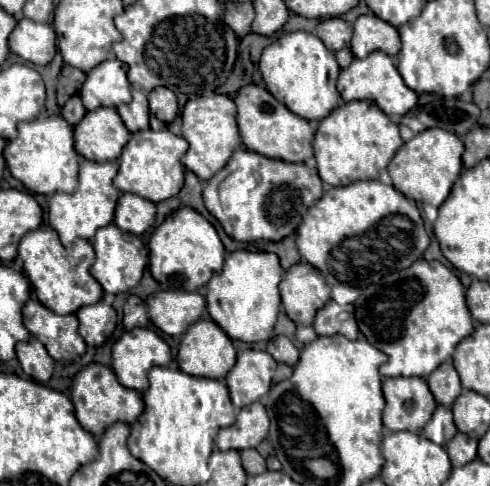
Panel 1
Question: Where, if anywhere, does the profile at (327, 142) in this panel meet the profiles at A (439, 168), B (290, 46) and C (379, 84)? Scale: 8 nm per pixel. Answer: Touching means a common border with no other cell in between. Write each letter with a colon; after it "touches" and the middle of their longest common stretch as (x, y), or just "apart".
A: touches (392, 157)
B: touches (329, 113)
C: touches (374, 103)

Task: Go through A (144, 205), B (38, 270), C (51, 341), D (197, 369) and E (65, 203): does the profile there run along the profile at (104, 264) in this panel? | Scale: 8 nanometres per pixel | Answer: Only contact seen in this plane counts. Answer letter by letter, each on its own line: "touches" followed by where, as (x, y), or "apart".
A: touches (124, 230)
B: touches (92, 265)
C: apart
D: apart
E: touches (98, 229)

